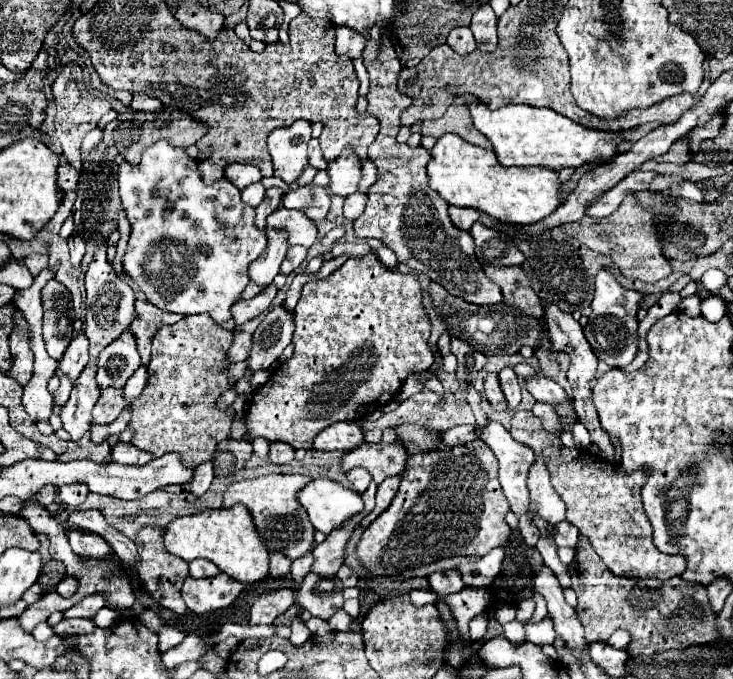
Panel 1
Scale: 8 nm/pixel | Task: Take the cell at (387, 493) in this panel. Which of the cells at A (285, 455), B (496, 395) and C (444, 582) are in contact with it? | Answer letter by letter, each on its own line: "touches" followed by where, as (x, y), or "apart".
A: apart
B: apart
C: apart

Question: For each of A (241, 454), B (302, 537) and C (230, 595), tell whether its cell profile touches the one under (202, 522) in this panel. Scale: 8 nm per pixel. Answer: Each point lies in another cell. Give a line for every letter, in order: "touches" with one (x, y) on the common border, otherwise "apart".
A: apart
B: touches (252, 520)
C: touches (233, 578)

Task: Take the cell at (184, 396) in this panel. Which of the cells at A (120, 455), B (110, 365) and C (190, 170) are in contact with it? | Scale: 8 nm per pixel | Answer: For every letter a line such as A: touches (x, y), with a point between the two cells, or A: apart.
A: touches (142, 448)
B: touches (112, 387)
C: touches (211, 319)

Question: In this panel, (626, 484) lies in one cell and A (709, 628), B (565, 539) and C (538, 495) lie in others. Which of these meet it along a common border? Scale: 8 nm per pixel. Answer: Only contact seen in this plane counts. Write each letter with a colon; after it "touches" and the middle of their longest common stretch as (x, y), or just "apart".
A: touches (621, 576)
B: touches (574, 526)
C: touches (552, 485)

